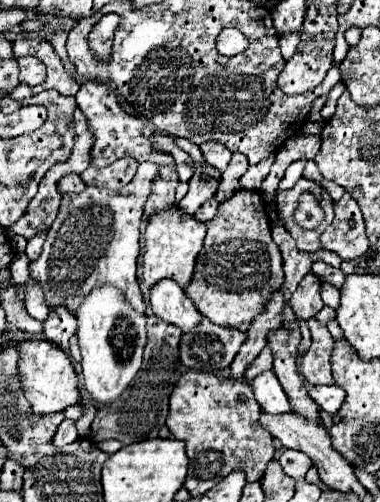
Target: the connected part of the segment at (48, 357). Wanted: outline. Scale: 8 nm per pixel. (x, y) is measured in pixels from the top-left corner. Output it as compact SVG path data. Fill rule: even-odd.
M22 340L16 344L16 348L20 352L18 376L22 382L24 396L30 402L34 414L60 412L66 406L80 402L74 366L72 366L70 358L62 352L62 348L58 348L56 344L50 344L48 340Z

